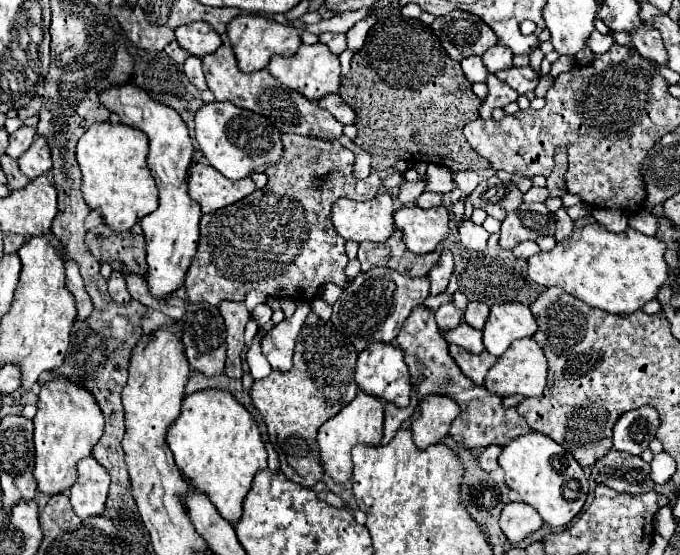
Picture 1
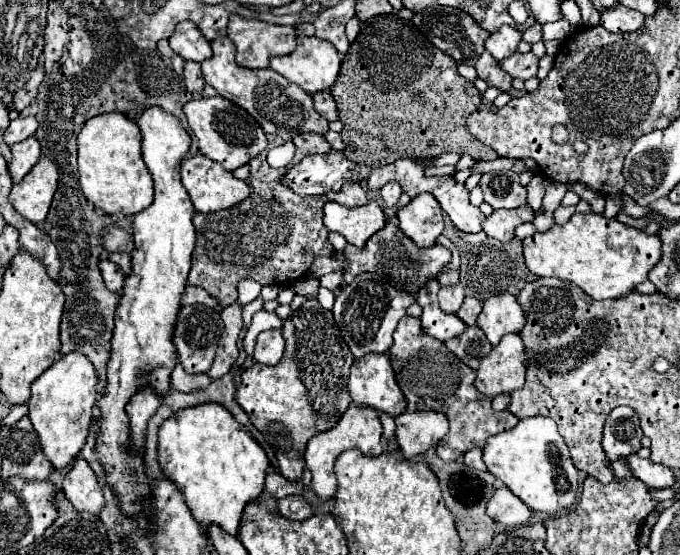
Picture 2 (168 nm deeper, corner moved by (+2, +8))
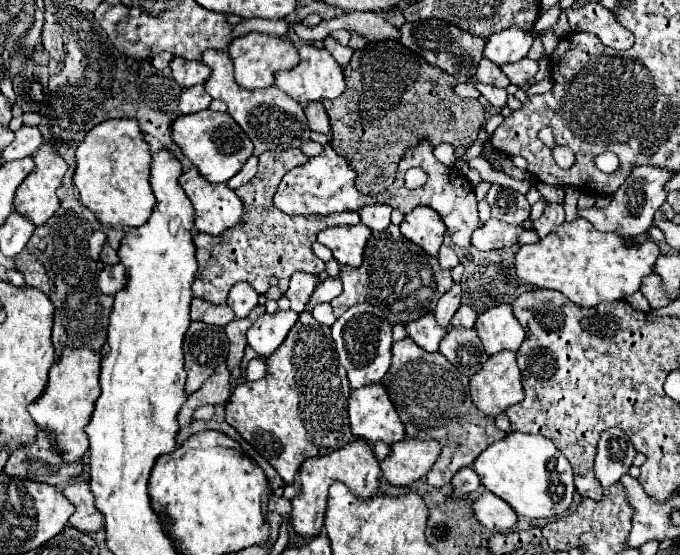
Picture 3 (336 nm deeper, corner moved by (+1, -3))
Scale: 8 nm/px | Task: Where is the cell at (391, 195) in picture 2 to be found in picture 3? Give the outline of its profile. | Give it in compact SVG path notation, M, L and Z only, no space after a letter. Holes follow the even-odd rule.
M375 204L375 206L367 206L367 208L361 208L359 210L359 218L361 222L371 230L371 232L383 232L391 220L391 206L385 206L385 204Z

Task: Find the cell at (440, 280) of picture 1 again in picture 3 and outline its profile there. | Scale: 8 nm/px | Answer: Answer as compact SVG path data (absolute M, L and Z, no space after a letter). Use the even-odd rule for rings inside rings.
M433 314L423 316L423 318L407 324L405 330L407 330L407 336L427 352L437 352L441 338L447 334L445 328L439 328L439 324L435 322Z

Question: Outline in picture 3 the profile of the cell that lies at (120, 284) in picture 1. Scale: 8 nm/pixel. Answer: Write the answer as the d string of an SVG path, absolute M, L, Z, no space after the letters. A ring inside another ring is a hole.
M97 262L97 284L105 294L117 294L125 286L125 268L121 264Z

